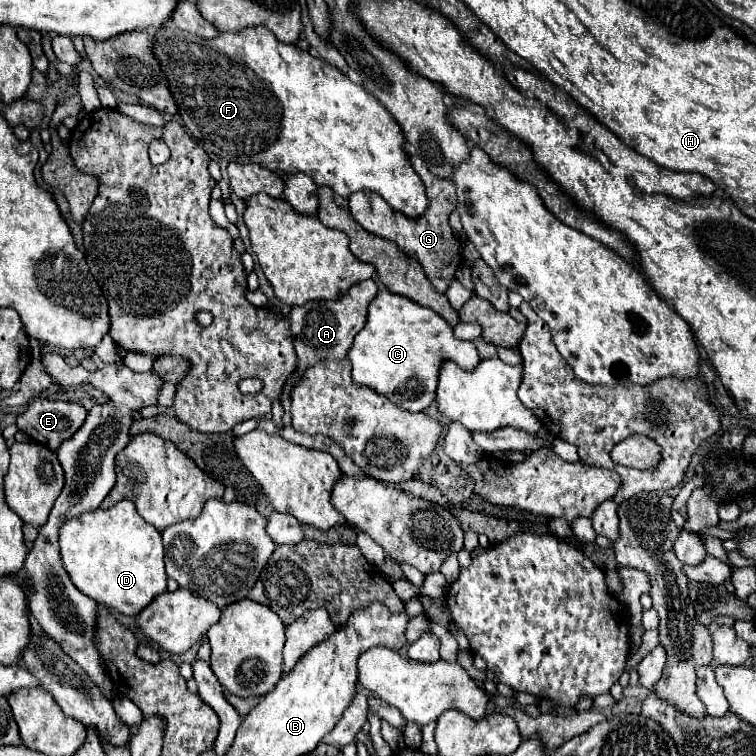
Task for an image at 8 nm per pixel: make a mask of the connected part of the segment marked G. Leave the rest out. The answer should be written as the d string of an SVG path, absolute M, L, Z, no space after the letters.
M409 155L409 163L413 167L413 171L421 177L421 181L427 187L427 211L421 217L409 219L405 213L395 211L379 193L369 193L369 191L357 191L349 197L349 209L351 215L355 217L355 221L359 221L359 225L367 231L371 231L373 235L379 235L383 239L395 241L399 245L399 249L409 255L411 259L415 259L427 279L431 281L433 287L437 287L437 291L445 291L451 283L451 279L455 277L455 269L459 265L459 241L453 235L453 229L449 225L449 213L455 207L457 195L455 195L455 187L447 181L447 179L437 179L435 175L431 175L423 163L421 157L417 155Z

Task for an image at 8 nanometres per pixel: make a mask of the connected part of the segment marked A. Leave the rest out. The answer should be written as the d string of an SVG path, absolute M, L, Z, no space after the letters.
M355 285L345 293L345 297L337 301L309 301L301 307L293 307L289 323L291 323L293 345L299 357L299 371L295 373L293 379L289 379L289 385L281 393L280 403L285 411L290 411L293 387L303 379L309 367L317 365L319 361L341 361L347 357L357 331L363 329L365 325L367 307L375 299L375 295L377 295L377 285Z

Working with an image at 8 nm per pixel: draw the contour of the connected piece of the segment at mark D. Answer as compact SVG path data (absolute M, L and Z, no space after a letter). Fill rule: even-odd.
M119 501L109 509L95 509L67 521L59 531L63 565L75 587L123 615L137 615L157 595L167 591L161 533L145 523L131 501Z

